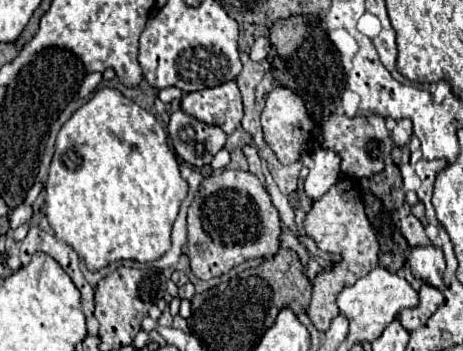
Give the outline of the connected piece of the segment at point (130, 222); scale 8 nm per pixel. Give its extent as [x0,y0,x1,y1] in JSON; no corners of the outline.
[45,87,187,271]

